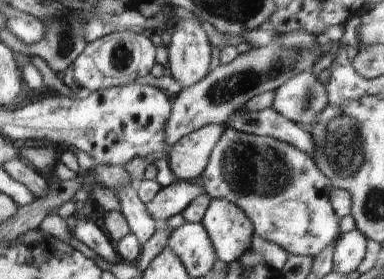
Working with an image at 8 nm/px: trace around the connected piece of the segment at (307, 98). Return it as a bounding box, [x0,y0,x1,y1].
[271,72,327,125]

